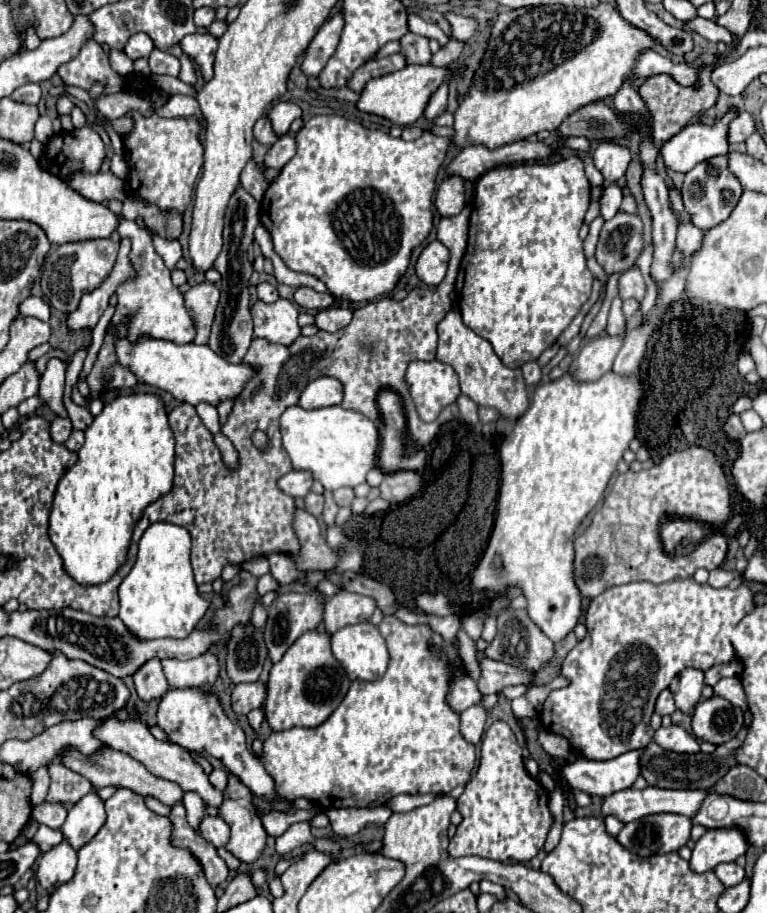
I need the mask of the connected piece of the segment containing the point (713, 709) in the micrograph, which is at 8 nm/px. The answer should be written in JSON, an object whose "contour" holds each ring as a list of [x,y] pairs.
{"contour":[[[720,696],[702,700],[692,716],[692,730],[698,740],[706,740],[716,746],[732,740],[742,724],[742,710]]]}

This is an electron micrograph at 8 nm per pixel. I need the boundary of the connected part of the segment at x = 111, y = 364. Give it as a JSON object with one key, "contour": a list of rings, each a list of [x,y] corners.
{"contour":[[[106,334],[106,338],[104,338],[98,360],[94,362],[94,368],[92,368],[90,376],[88,376],[88,384],[90,384],[90,396],[92,398],[100,396],[104,390],[132,388],[132,386],[138,384],[136,376],[132,376],[130,370],[126,370],[126,368],[122,368],[118,364],[110,334]]]}

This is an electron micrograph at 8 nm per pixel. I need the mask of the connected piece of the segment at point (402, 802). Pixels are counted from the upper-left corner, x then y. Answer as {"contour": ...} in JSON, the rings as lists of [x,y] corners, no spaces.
{"contour":[[[401,794],[395,796],[388,802],[388,806],[393,812],[408,812],[420,806],[433,802],[439,795],[425,794],[410,796]]]}

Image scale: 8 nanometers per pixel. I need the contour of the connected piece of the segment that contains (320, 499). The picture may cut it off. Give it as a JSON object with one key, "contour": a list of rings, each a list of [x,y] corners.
{"contour":[[[310,492],[304,500],[306,500],[306,510],[308,510],[310,514],[314,514],[316,518],[320,518],[320,516],[322,516],[322,508],[324,508],[324,496]]]}

